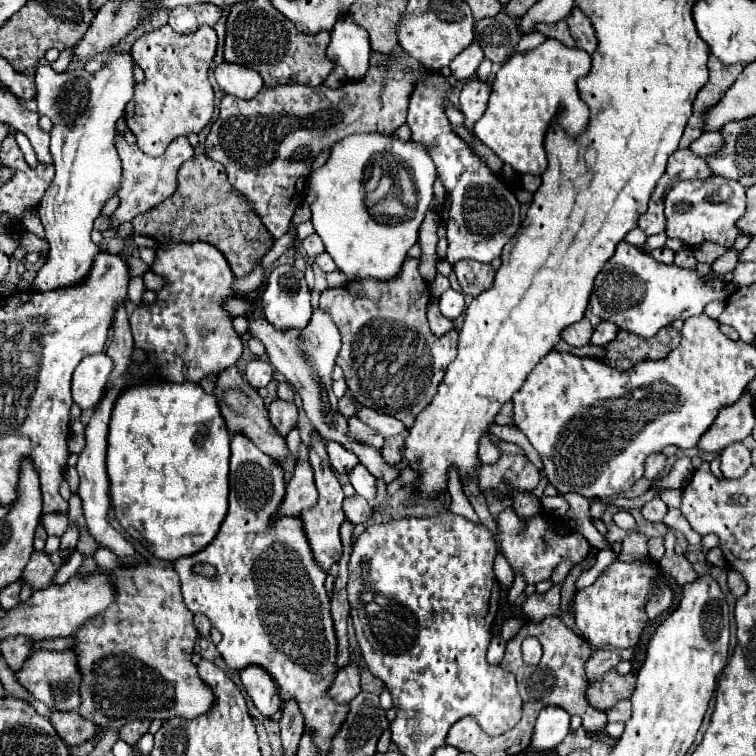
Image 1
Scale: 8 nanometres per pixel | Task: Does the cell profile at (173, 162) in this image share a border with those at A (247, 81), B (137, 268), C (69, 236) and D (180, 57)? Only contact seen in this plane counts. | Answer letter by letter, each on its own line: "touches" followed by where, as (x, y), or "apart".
A: apart
B: apart
C: touches (121, 164)
D: touches (163, 152)

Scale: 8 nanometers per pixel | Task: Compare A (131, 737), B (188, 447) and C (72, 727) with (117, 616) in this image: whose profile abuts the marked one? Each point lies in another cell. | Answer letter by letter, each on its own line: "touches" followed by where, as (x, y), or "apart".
A: touches (134, 719)
B: touches (163, 559)
C: touches (89, 719)

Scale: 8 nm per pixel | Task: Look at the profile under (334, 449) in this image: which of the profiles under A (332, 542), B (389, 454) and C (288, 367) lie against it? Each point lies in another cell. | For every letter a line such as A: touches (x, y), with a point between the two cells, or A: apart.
A: touches (327, 455)
B: apart
C: touches (345, 446)

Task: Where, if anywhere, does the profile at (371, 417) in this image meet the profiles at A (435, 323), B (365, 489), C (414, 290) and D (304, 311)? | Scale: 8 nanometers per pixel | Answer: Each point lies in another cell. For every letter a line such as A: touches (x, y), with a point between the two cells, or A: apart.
A: apart
B: apart
C: touches (386, 414)
D: apart

